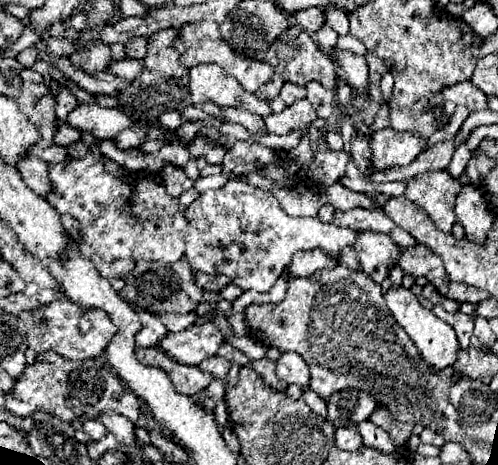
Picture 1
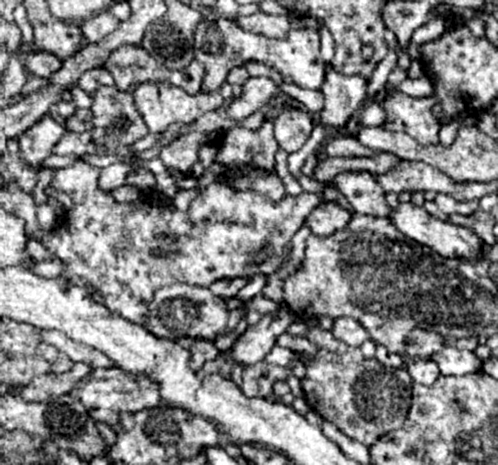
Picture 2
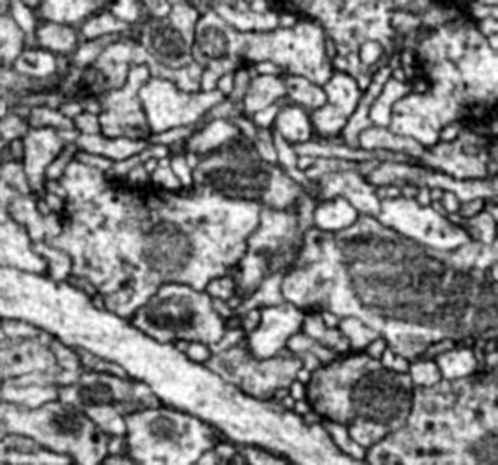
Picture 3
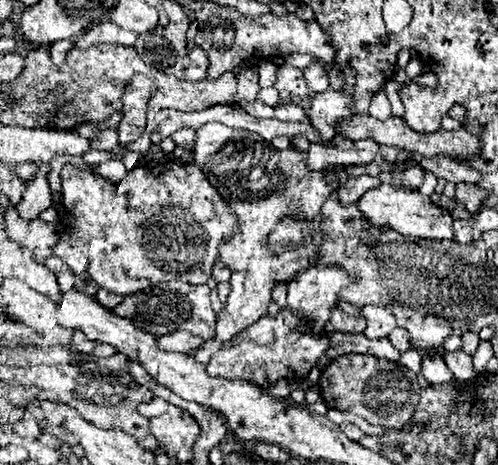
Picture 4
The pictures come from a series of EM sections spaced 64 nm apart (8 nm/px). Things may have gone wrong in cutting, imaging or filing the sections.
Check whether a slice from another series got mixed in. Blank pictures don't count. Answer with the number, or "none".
none

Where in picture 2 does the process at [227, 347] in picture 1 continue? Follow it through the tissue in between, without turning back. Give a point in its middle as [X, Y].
[292, 343]

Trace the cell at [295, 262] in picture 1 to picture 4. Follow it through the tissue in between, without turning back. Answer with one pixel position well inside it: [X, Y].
[353, 189]

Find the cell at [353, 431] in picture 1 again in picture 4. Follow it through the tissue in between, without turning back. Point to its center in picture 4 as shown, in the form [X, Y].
[433, 369]

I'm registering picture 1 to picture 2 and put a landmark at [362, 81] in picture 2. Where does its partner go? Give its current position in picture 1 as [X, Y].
[409, 148]

